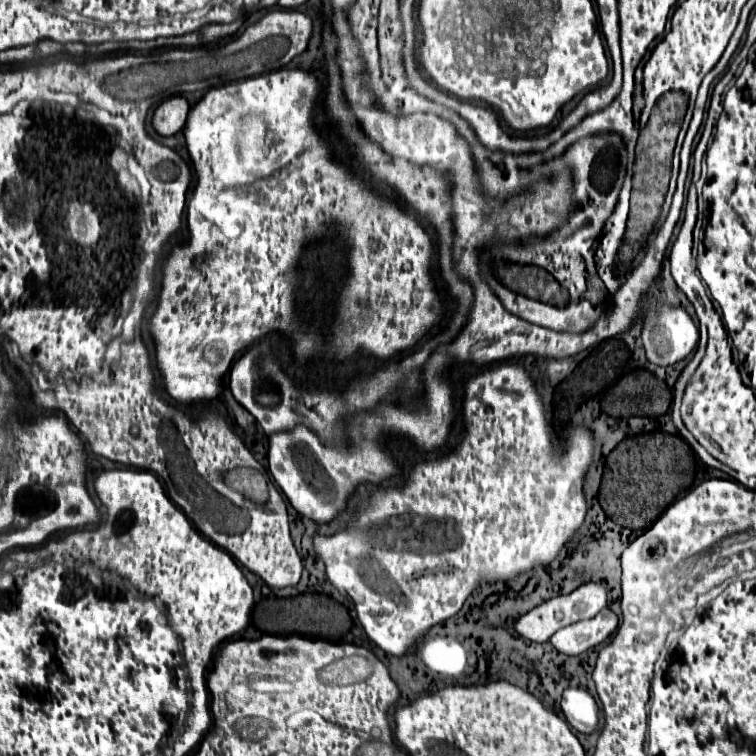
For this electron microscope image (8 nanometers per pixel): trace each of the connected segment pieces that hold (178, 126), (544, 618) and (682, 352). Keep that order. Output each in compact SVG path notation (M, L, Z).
M172 96L170 100L164 100L152 114L152 128L160 136L172 136L184 128L188 110L190 106L182 96Z
M588 582L588 584L582 584L580 588L576 588L574 592L570 594L564 594L564 596L556 596L540 606L536 606L534 610L530 610L528 614L524 614L518 622L516 622L516 632L532 642L548 642L552 638L552 634L568 624L574 624L578 620L586 620L586 618L592 618L596 616L602 608L606 606L606 590L602 588L602 584L596 584L596 582Z
M656 304L644 314L644 330L642 330L642 340L644 340L644 350L646 358L656 364L656 366L674 366L682 362L686 356L690 356L700 340L698 328L694 326L692 318L688 312L680 306L664 306Z

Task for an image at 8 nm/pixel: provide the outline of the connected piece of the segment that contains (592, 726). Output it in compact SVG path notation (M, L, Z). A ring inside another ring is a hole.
M566 688L562 694L562 712L566 716L566 722L578 730L580 734L592 734L598 728L600 722L600 710L596 700L580 688Z

